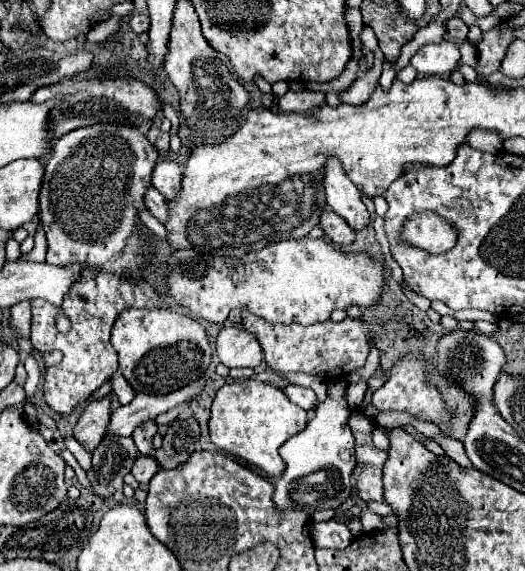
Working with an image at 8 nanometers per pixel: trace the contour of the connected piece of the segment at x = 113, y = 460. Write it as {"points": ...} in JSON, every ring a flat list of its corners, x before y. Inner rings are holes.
{"points":[[107,434,93,452,93,466,87,472,89,482,101,496,111,496,123,488,123,476,131,472,137,460,133,438]]}

